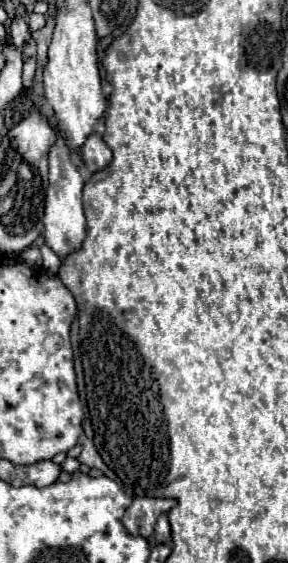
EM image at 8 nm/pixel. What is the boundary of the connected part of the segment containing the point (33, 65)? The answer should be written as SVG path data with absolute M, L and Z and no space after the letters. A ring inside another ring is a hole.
M35 57L29 58L23 66L23 86L28 90L32 85L32 80L37 68L37 60Z

